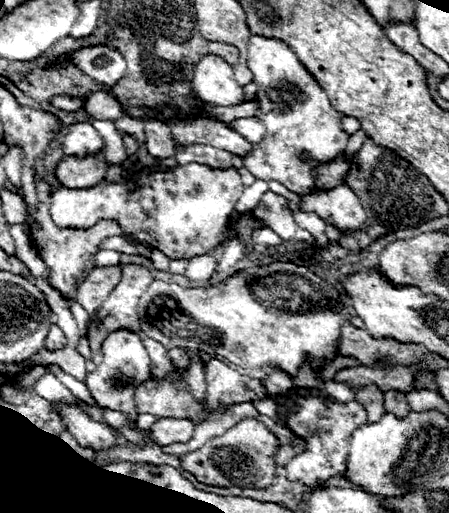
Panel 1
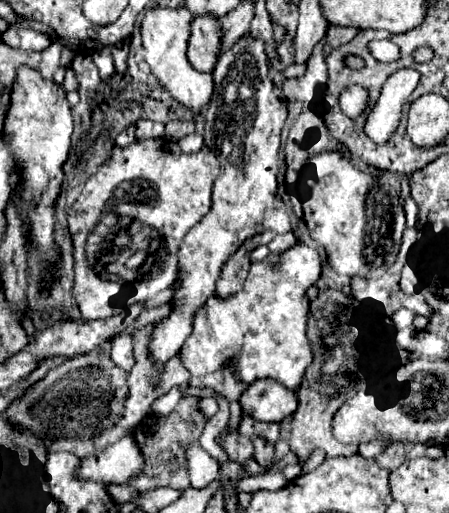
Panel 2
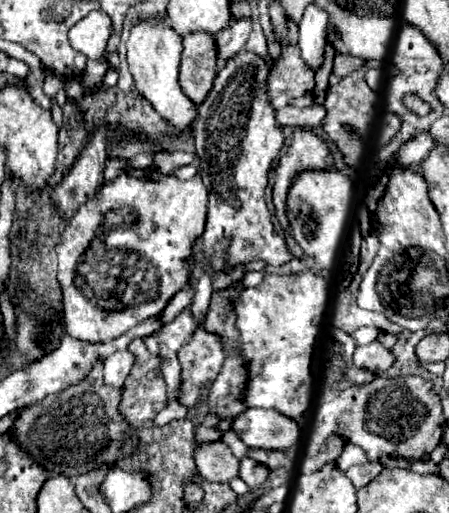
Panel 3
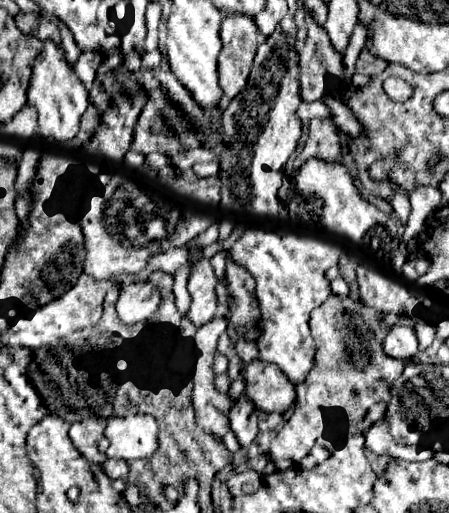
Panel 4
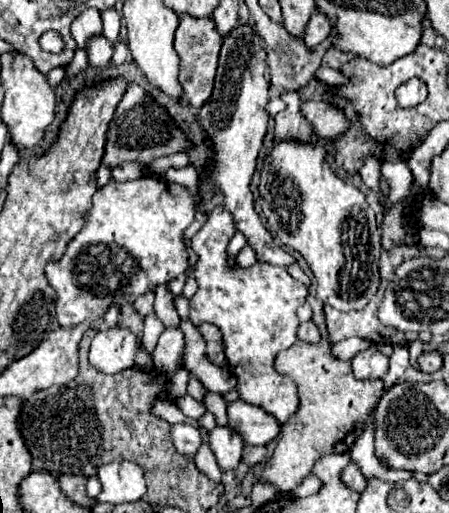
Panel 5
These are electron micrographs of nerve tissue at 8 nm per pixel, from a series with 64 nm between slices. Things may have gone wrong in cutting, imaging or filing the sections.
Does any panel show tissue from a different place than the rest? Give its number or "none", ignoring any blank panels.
none

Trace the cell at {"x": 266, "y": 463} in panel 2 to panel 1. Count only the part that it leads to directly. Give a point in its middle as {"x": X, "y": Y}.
{"x": 81, "y": 140}

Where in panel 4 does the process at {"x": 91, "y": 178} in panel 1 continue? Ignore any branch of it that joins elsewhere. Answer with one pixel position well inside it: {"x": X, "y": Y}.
{"x": 268, "y": 389}

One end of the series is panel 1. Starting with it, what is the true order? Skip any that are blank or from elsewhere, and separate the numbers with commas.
1, 5, 4, 3, 2

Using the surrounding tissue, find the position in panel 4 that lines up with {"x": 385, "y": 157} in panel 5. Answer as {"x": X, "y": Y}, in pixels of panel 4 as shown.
{"x": 413, "y": 174}

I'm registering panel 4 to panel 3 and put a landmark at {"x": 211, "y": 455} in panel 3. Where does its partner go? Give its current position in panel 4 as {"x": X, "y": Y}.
{"x": 213, "y": 413}

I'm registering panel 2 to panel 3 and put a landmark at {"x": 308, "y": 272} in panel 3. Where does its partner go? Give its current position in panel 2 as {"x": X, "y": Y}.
{"x": 310, "y": 242}

